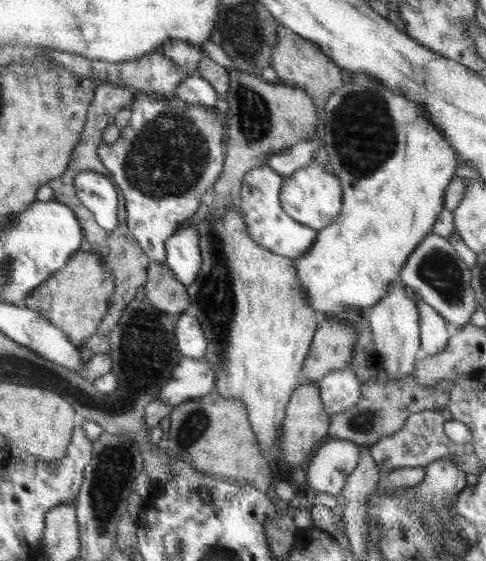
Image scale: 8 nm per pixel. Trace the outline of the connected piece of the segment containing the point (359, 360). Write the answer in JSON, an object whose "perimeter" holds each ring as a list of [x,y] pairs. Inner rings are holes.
{"perimeter":[[[353,307],[329,315],[327,320],[335,323],[349,324],[355,332],[354,350],[351,354],[349,369],[358,378],[361,387],[361,396],[358,403],[336,413],[329,419],[331,425],[327,439],[337,438],[352,441],[360,447],[376,444],[384,437],[390,437],[400,431],[404,423],[412,413],[420,411],[434,410],[440,412],[449,403],[449,393],[444,392],[440,387],[422,386],[414,381],[412,374],[402,379],[390,379],[380,365],[381,356],[374,348],[373,334],[371,333],[370,323],[367,321],[366,310],[361,307]]]}

